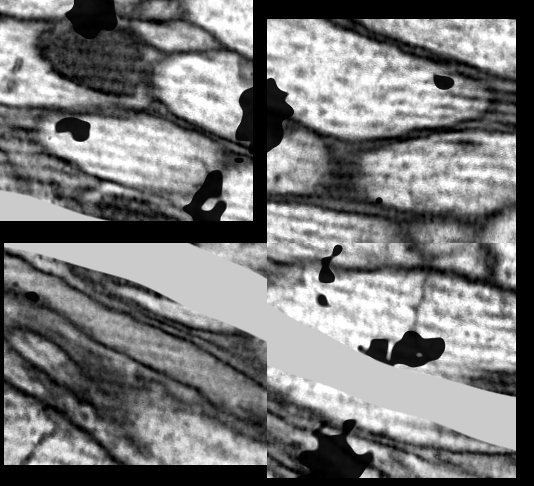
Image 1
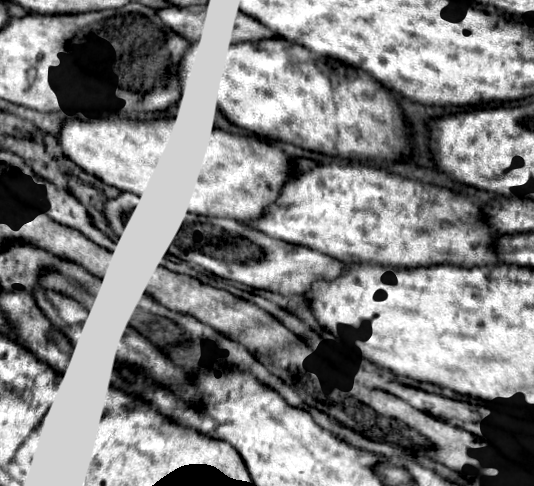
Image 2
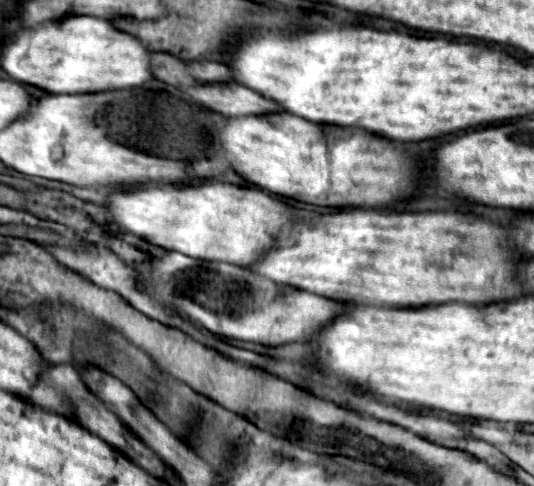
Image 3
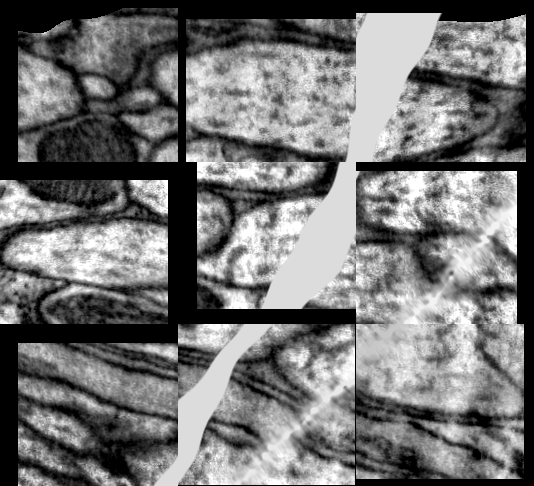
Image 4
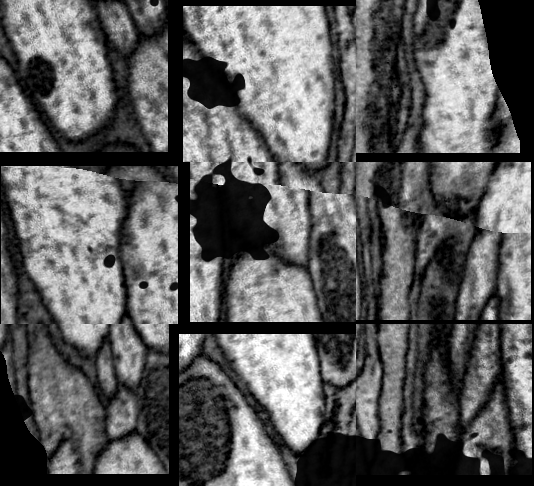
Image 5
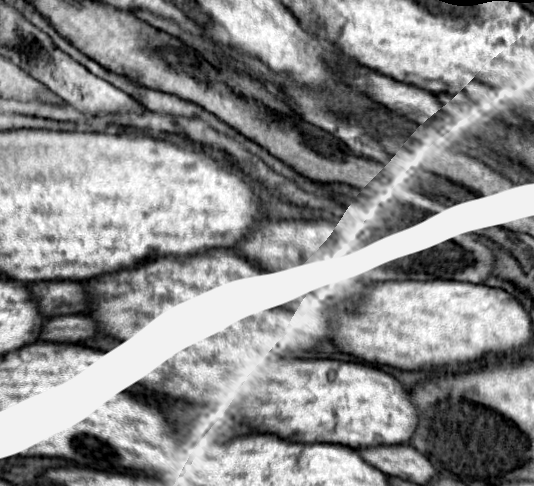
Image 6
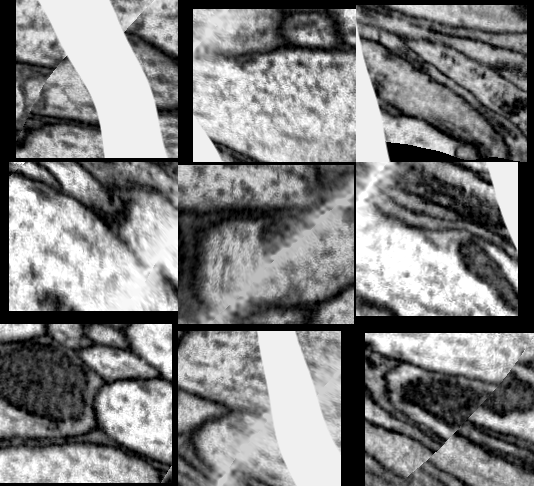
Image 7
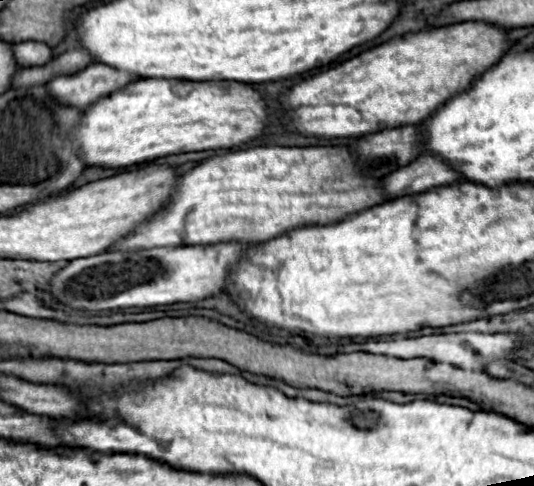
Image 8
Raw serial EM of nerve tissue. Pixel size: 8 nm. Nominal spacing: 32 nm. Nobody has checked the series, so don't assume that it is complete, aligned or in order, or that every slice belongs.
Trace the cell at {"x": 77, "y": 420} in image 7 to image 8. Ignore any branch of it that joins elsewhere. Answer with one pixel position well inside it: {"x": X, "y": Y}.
{"x": 2, "y": 159}

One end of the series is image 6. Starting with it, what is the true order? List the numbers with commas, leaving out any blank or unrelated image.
6, 5, 7, 3, 2, 1, 4, 8

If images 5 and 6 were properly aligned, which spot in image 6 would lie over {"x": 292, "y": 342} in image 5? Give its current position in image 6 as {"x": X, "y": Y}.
{"x": 437, "y": 301}

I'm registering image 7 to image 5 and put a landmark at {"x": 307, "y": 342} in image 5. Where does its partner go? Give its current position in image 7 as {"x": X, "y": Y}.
{"x": 454, "y": 369}

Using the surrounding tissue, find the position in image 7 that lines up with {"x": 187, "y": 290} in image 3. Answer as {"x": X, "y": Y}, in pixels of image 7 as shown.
{"x": 417, "y": 400}

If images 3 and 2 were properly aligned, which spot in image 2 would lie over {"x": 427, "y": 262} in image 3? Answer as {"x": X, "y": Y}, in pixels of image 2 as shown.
{"x": 421, "y": 229}

